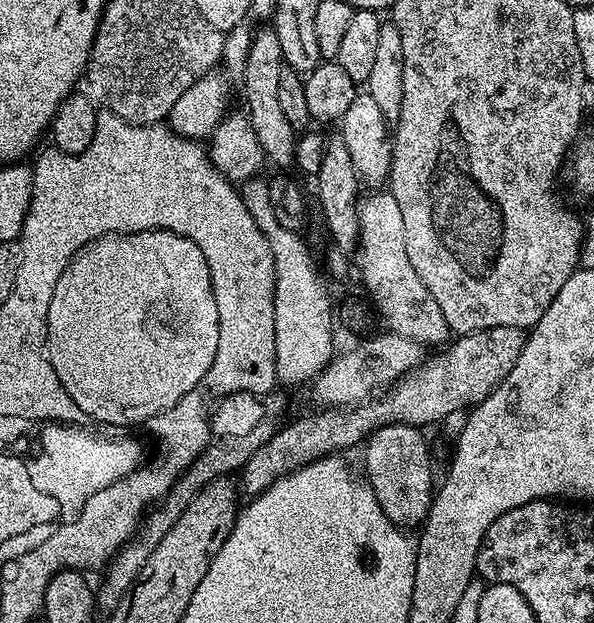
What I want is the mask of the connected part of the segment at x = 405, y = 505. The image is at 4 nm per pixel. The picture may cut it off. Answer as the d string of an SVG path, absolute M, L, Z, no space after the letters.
M387 425L374 431L368 438L364 449L363 476L368 486L374 491L382 511L393 523L401 527L407 526L407 521L423 523L428 519L428 512L432 506L434 496L434 481L432 485L432 453L428 450L428 441L423 437L421 430L415 425Z

